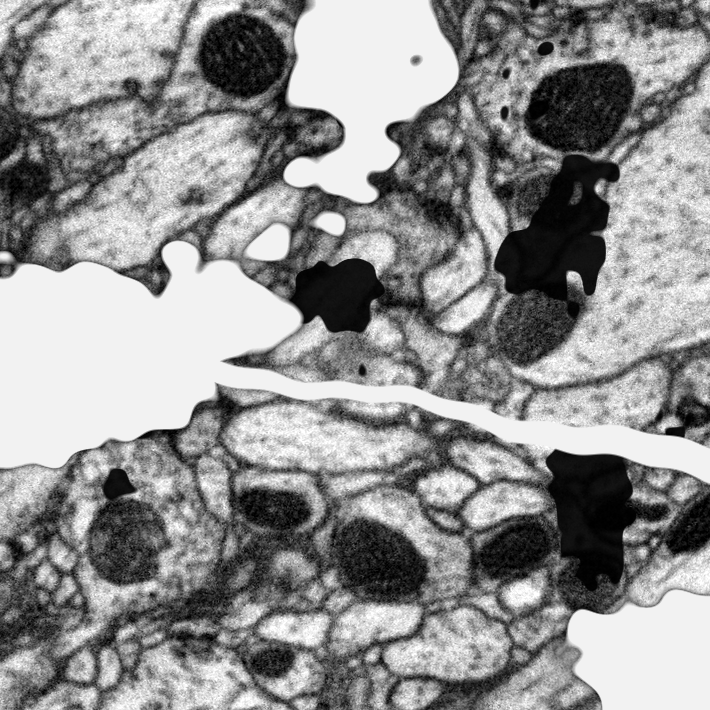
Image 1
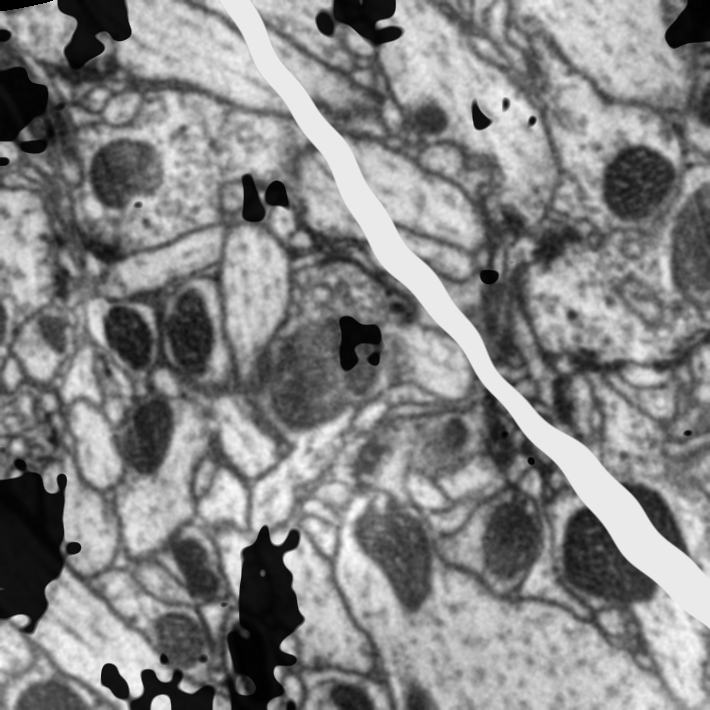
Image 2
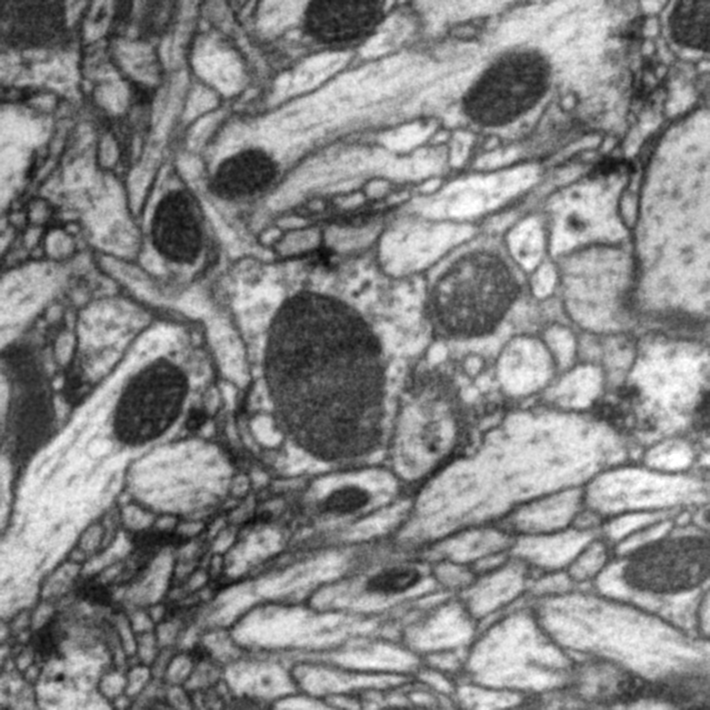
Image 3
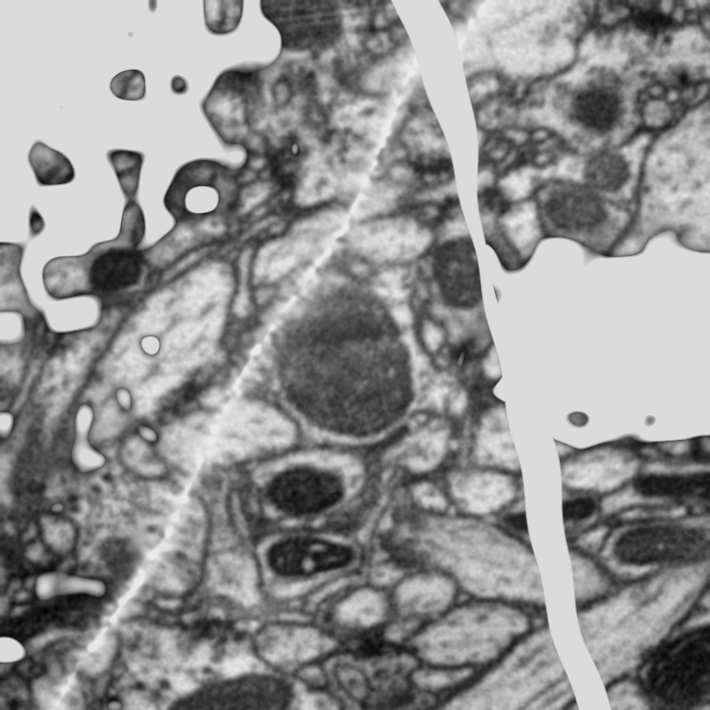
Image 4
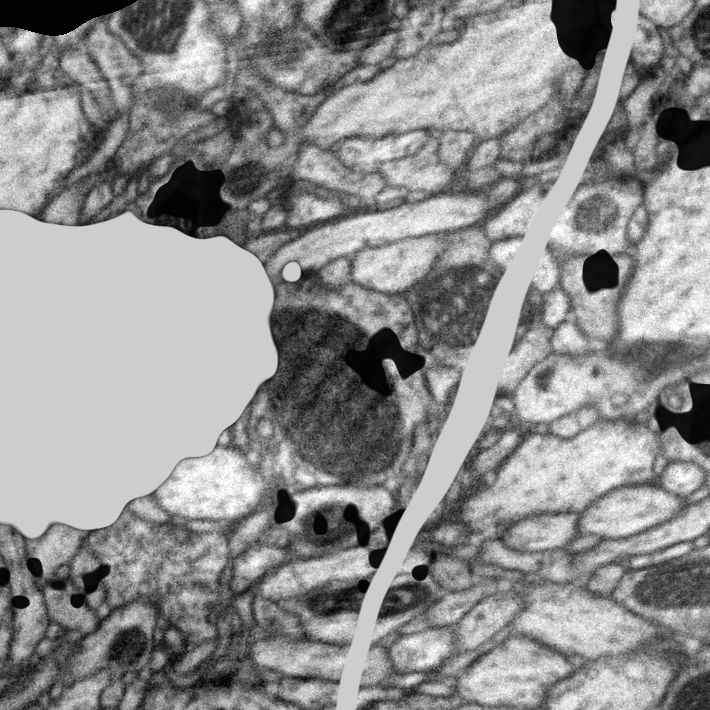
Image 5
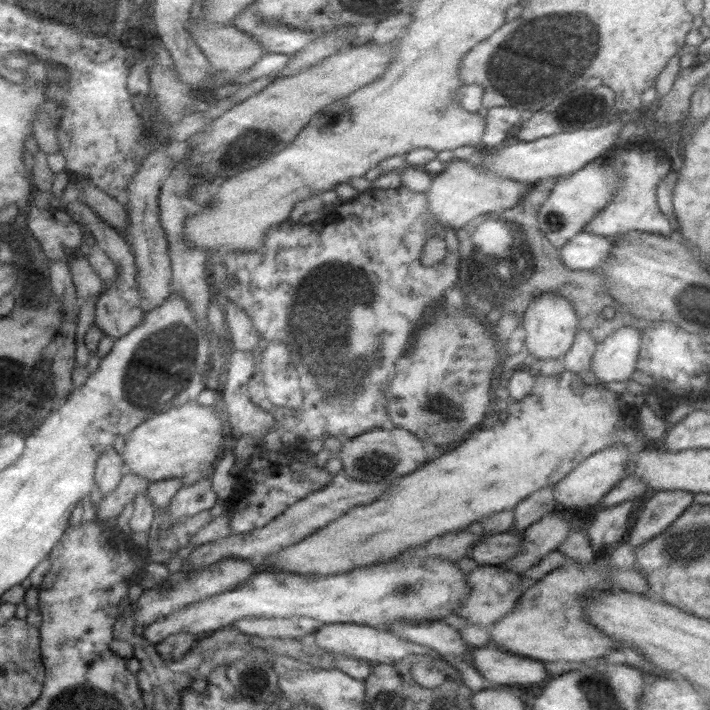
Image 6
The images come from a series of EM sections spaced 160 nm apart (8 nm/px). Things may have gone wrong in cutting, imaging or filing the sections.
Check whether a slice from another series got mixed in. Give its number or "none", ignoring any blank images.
none

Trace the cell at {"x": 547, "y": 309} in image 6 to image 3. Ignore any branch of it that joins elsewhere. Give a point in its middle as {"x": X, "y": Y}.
{"x": 524, "y": 367}

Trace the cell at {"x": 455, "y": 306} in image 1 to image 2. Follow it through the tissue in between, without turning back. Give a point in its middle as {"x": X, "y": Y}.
{"x": 422, "y": 491}

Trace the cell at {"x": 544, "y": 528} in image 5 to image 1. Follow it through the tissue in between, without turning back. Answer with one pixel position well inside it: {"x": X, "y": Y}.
{"x": 441, "y": 487}

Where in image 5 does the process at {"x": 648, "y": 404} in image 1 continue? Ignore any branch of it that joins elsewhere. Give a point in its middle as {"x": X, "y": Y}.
{"x": 543, "y": 476}

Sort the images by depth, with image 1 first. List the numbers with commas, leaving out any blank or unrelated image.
1, 2, 4, 5, 3, 6

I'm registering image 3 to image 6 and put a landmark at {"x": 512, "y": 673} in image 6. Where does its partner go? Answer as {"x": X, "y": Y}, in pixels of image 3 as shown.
{"x": 511, "y": 699}

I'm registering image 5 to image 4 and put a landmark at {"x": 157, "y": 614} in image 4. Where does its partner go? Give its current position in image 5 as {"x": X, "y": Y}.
{"x": 169, "y": 665}

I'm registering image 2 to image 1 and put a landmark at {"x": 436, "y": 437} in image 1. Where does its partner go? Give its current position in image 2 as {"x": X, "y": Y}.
{"x": 273, "y": 462}

